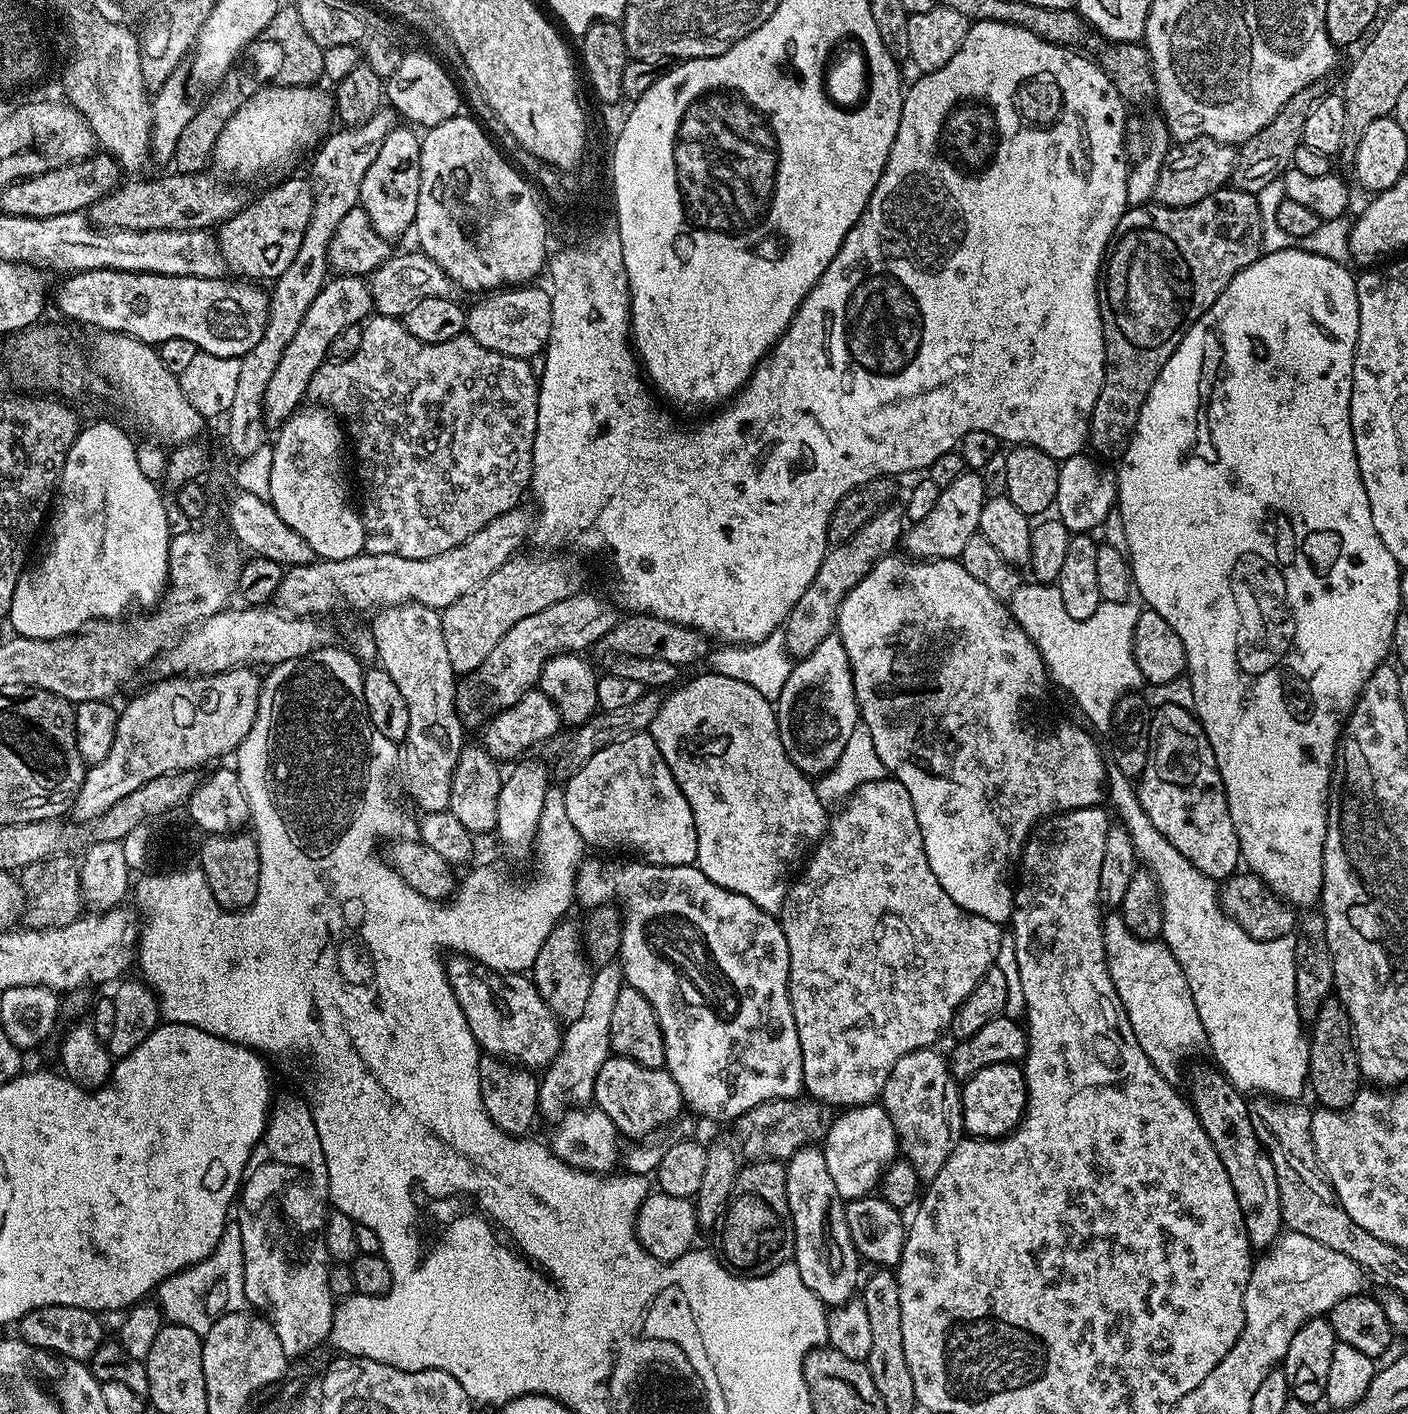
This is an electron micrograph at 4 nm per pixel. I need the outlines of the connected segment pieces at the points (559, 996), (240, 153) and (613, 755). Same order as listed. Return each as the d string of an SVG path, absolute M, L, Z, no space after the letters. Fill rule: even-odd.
M565 918L555 924L550 934L542 942L542 950L538 950L538 958L530 969L530 979L535 984L538 994L550 1006L557 1020L571 1022L582 1015L592 985L593 965L586 955L586 936L582 924L573 918Z
M273 84L260 86L255 90L257 92L245 99L243 106L231 116L226 126L222 126L222 134L218 134L218 142L211 157L211 163L217 164L221 173L236 172L235 179L240 182L252 180L255 176L264 176L267 172L276 172L279 168L286 167L295 156L302 155L307 148L315 149L325 139L329 131L328 123L334 120L334 108L330 103L329 93L327 96L320 86Z
M641 734L614 746L606 746L606 750L598 750L590 762L586 762L567 780L563 790L566 818L570 818L574 830L578 830L589 849L617 848L620 852L633 852L636 855L633 857L645 864L696 864L698 834L690 802L686 802L678 782L674 782L674 774L670 774L670 766L666 766L652 735Z

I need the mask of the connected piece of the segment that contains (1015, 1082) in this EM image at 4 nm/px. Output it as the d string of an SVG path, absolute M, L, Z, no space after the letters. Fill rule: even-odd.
M1019 1063L995 1064L978 1070L963 1081L960 1101L964 1107L964 1130L969 1137L994 1140L1020 1125L1028 1101L1024 1069Z

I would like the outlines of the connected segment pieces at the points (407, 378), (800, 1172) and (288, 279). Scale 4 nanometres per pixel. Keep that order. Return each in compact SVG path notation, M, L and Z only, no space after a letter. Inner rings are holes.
M379 314L373 315L371 319L363 325L363 330L362 346L358 346L358 350L355 354L345 360L325 362L314 374L314 378L310 378L307 399L312 402L319 402L321 405L331 409L343 422L351 447L352 444L356 447L356 460L360 463L360 500L358 499L358 511L361 520L364 521L364 551L370 554L398 554L402 558L414 558L415 560L418 558L434 558L434 554L442 554L445 550L454 550L454 546L458 546L462 542L466 542L466 538L478 534L478 530L482 530L482 526L494 522L494 518L498 518L502 514L506 514L511 508L517 507L517 505L521 503L520 499L526 496L526 493L529 491L533 468L534 438L537 432L538 379L531 373L529 361L519 360L513 356L503 356L494 350L486 350L486 346L478 346L478 342L474 342L474 338L470 338L466 334L450 338L450 342L434 342L433 344L427 344L418 338L414 338L414 334L410 334L406 330L403 319L394 316L381 316Z
M805 1146L799 1148L786 1161L786 1198L792 1211L792 1225L796 1239L794 1253L796 1273L802 1274L802 1282L806 1282L806 1286L810 1286L810 1290L814 1290L814 1294L818 1294L818 1298L825 1306L847 1304L857 1295L858 1285L862 1280L862 1275L860 1276L862 1257L850 1238L850 1230L846 1226L846 1214L844 1213L845 1201L840 1199L838 1190L834 1190L834 1178L830 1178L830 1170L826 1170L823 1147Z
M381 106L369 120L362 122L358 127L344 126L339 129L341 132L334 133L335 131L333 131L315 149L314 155L316 157L312 160L312 176L310 175L312 213L310 214L310 222L306 226L306 234L302 234L302 246L298 246L298 254L294 254L294 262L290 262L290 266L286 266L286 270L282 270L282 274L271 285L266 330L262 334L262 338L258 338L258 344L240 360L238 386L234 389L234 402L228 407L226 413L228 448L236 455L236 458L249 456L254 450L265 447L264 430L266 431L266 423L262 409L264 391L270 380L270 374L274 374L274 369L278 366L278 361L282 358L286 346L290 344L290 338L294 338L294 333L298 330L306 310L310 310L310 302L314 302L314 298L318 298L318 294L324 289L330 276L328 267L330 238L334 238L334 230L338 230L338 222L342 222L342 218L346 218L346 214L350 214L350 210L357 208L362 178L366 178L366 170L370 170L370 162L374 162L374 158L378 158L378 150L382 150L382 142L386 140L386 134L393 132L397 126L397 113L391 107Z

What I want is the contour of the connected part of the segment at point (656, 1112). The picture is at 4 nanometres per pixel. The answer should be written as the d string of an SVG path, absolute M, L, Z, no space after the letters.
M615 1054L609 1055L608 1060L602 1062L602 1070L598 1070L598 1078L594 1082L594 1104L607 1114L610 1122L614 1122L617 1132L625 1137L633 1136L631 1139L636 1142L651 1137L648 1136L651 1132L656 1132L663 1124L670 1123L679 1114L680 1108L682 1109L678 1082L674 1082L669 1072L664 1068L647 1068L630 1058Z

